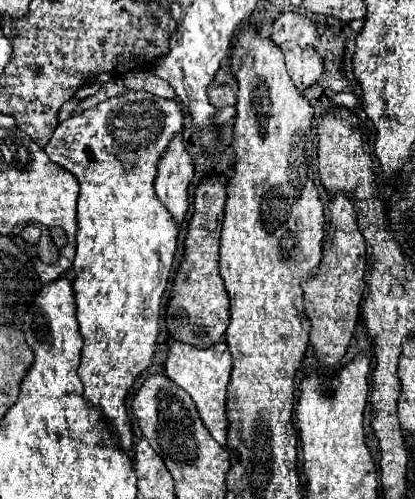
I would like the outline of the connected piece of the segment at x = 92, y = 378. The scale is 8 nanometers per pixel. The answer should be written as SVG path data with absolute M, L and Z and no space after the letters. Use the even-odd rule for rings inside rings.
M112 97L96 107L62 121L48 145L44 147L50 161L70 171L80 181L80 197L78 197L78 251L74 259L74 293L76 293L76 317L80 325L80 333L84 337L82 363L80 363L80 379L84 383L84 401L88 401L94 409L102 413L102 419L110 423L110 431L116 437L116 443L122 451L130 451L134 445L132 421L126 411L126 395L134 385L136 377L140 377L150 365L156 351L156 339L160 335L160 307L162 295L168 285L168 275L172 269L174 253L176 253L176 223L170 219L168 211L158 203L154 195L154 179L158 169L158 159L168 149L168 143L182 131L182 109L176 101L156 99L154 115L152 111L142 113L140 117L128 119L128 115L120 109L120 99ZM112 127L124 129L120 133L110 131ZM148 133L144 141L138 137Z

